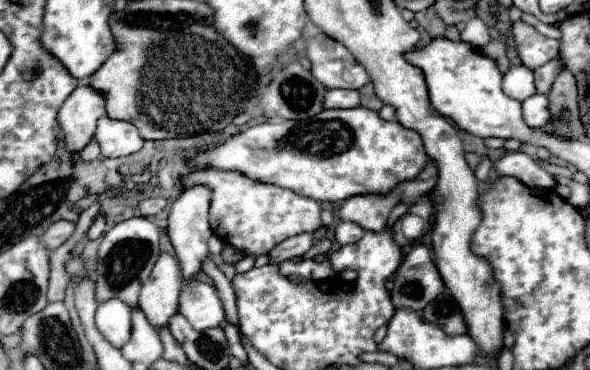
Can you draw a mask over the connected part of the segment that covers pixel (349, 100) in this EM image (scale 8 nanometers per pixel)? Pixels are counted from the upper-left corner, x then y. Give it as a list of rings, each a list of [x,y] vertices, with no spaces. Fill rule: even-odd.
[[[327,90],[323,96],[325,108],[355,108],[359,106],[357,90]]]

